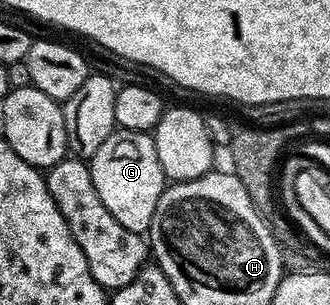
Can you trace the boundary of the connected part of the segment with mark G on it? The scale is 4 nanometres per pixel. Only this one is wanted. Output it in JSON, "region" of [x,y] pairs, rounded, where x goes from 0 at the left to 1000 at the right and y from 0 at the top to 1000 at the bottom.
{"region":[[[348,430],[345,443],[327,452],[327,466],[315,466],[315,479],[303,479],[303,492],[291,492],[291,505],[270,515],[267,534],[279,570],[279,610],[303,662],[327,675],[327,702],[339,702],[339,715],[352,715],[352,728],[364,728],[376,754],[452,764],[461,702],[473,702],[473,662],[485,662],[485,636],[509,610],[503,574],[485,544],[485,518],[473,518],[464,443],[452,433]]]}

